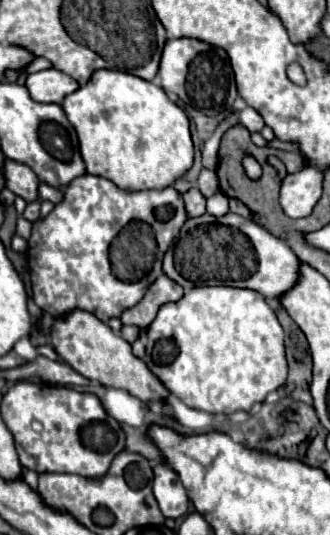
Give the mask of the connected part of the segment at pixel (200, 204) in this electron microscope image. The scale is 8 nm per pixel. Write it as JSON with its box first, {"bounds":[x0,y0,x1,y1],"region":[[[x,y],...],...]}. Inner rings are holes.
{"bounds":[184,188,206,218],"region":[[[192,188],[184,194],[184,206],[186,206],[188,218],[196,218],[206,212],[206,198],[200,194],[198,188]]]}

